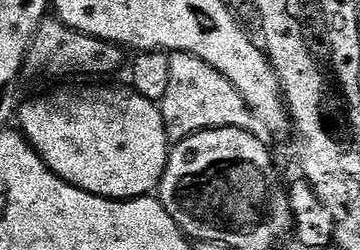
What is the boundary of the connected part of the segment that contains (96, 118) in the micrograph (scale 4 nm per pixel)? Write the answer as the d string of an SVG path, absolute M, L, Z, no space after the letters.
M105 86L102 90L81 90L78 94L49 94L46 98L33 98L25 107L20 107L20 133L33 145L47 168L75 188L100 198L118 200L152 195L161 185L171 149L165 131L165 116L158 103L139 96L136 90L125 86Z

